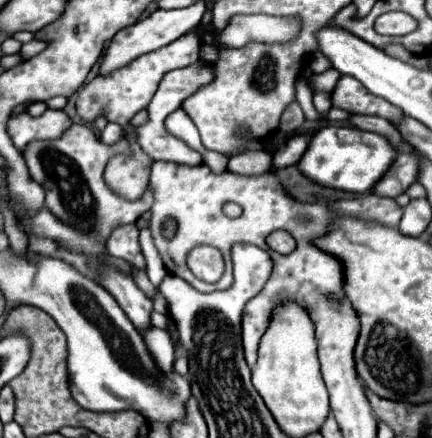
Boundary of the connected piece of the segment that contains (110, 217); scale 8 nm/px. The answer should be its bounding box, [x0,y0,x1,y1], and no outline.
[24,123,150,245]

